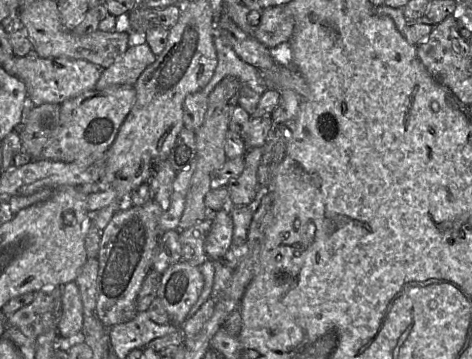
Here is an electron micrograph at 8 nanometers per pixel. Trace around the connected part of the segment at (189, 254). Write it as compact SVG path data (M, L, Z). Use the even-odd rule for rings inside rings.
M210 216L194 226L180 231L182 260L200 266L208 259L205 252L205 240L211 228Z

